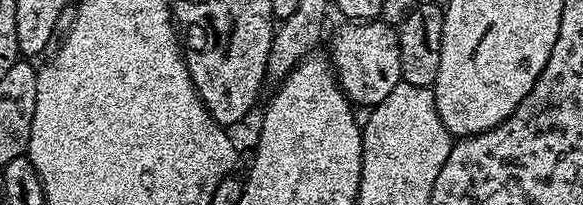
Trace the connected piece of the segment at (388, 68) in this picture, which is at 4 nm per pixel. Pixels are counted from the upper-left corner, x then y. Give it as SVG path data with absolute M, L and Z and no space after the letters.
M365 20L360 24L345 24L337 30L333 43L327 49L331 65L337 75L341 91L354 107L378 106L401 81L401 53L398 31L382 20Z

